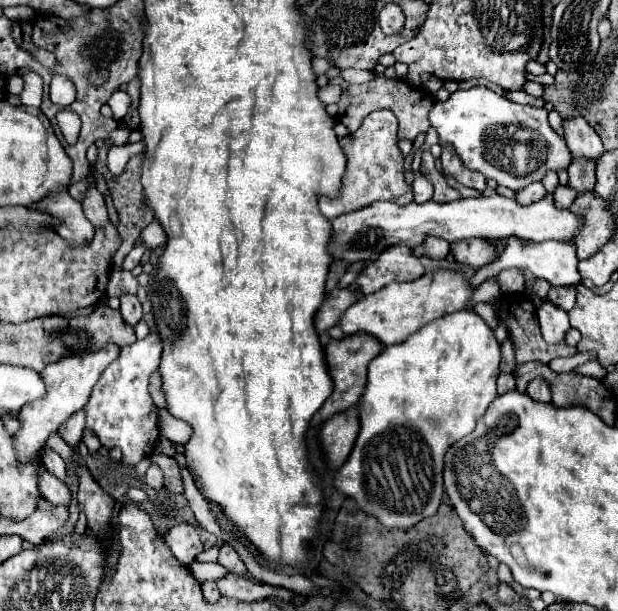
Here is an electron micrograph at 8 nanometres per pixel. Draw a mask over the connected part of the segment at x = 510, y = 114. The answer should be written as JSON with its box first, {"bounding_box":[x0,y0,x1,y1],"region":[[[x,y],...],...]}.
{"bounding_box":[429,87,571,191],"region":[[[487,87],[455,91],[445,103],[435,103],[429,121],[439,133],[443,145],[453,145],[467,169],[481,171],[485,177],[513,191],[541,181],[547,171],[563,171],[571,163],[571,151],[565,137],[559,137],[549,121],[547,109],[517,105],[499,97]]]}

